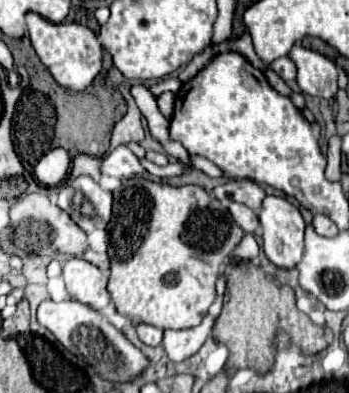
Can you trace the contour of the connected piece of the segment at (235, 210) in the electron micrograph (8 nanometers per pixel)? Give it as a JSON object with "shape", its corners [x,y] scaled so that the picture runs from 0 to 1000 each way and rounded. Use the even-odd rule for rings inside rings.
{"shape":[[[662,517],[662,522],[656,522],[656,537],[662,537],[673,567],[679,567],[702,593],[736,588],[736,578],[742,578],[742,552],[736,552],[736,542],[731,542],[725,532],[713,532],[713,527],[696,522],[696,517]]]}

